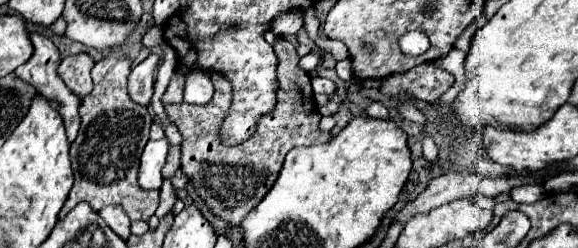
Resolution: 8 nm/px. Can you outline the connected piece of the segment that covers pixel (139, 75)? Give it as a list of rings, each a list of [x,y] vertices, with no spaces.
[[[150,54],[138,66],[132,68],[130,78],[128,78],[128,90],[130,90],[130,96],[134,98],[134,102],[138,102],[138,104],[150,102],[152,92],[154,92],[154,74],[156,74],[158,62],[160,62],[160,58],[156,54]]]

